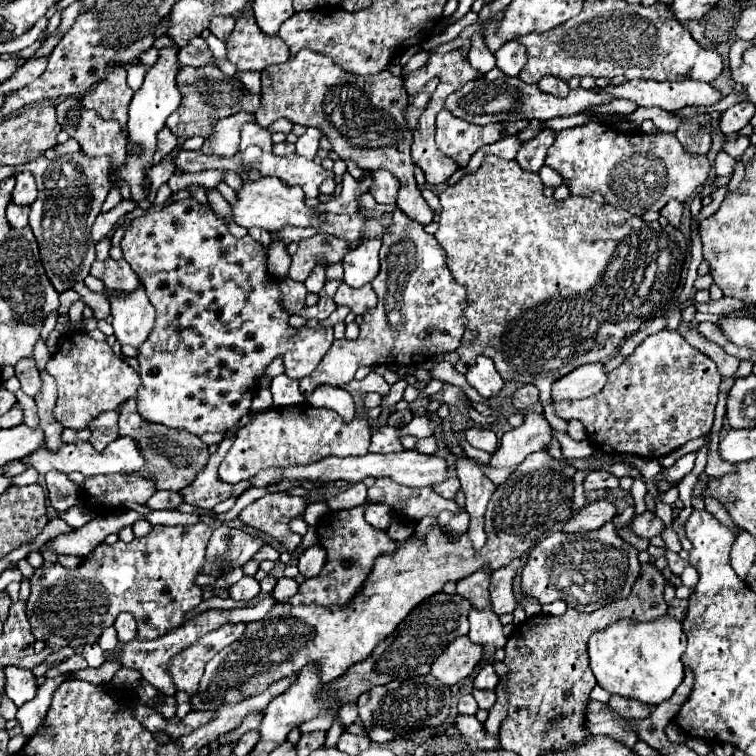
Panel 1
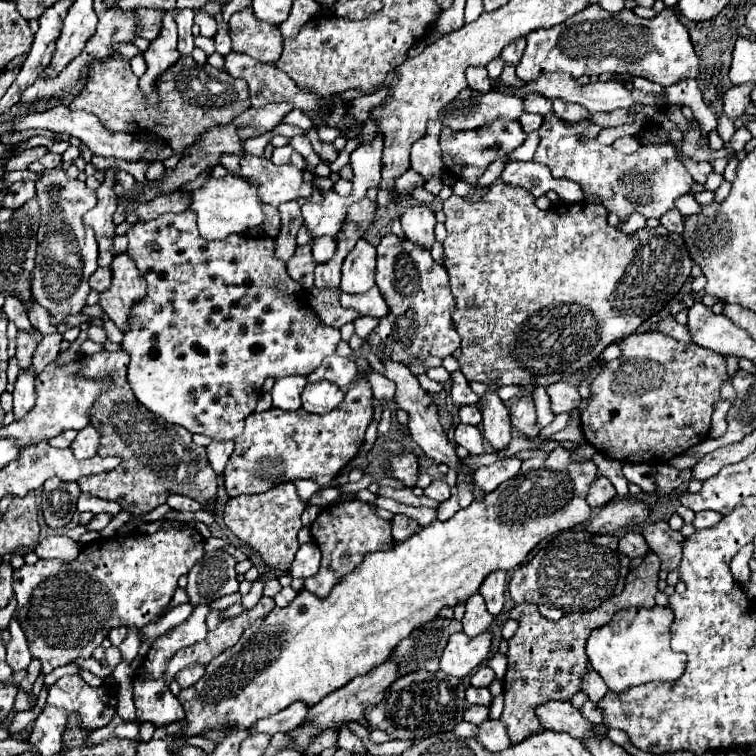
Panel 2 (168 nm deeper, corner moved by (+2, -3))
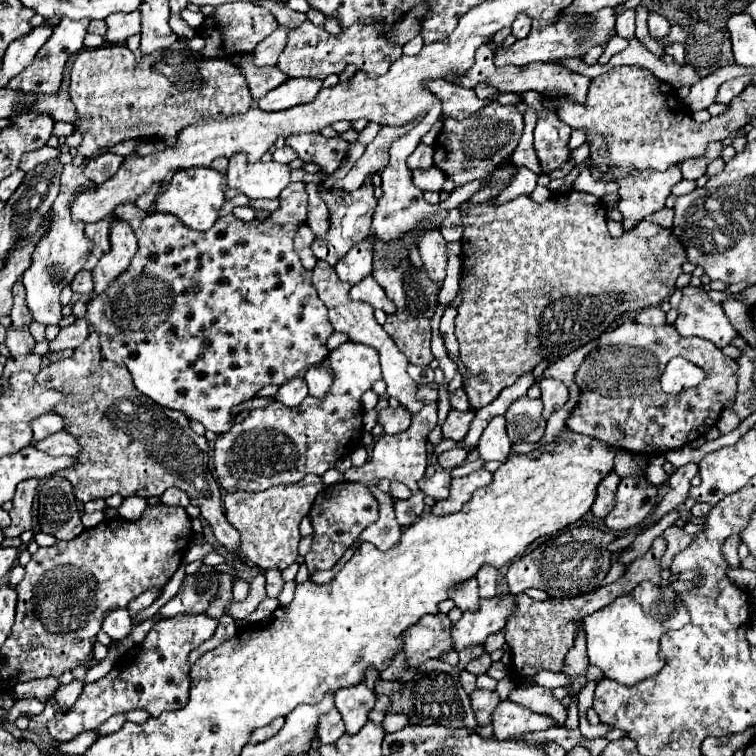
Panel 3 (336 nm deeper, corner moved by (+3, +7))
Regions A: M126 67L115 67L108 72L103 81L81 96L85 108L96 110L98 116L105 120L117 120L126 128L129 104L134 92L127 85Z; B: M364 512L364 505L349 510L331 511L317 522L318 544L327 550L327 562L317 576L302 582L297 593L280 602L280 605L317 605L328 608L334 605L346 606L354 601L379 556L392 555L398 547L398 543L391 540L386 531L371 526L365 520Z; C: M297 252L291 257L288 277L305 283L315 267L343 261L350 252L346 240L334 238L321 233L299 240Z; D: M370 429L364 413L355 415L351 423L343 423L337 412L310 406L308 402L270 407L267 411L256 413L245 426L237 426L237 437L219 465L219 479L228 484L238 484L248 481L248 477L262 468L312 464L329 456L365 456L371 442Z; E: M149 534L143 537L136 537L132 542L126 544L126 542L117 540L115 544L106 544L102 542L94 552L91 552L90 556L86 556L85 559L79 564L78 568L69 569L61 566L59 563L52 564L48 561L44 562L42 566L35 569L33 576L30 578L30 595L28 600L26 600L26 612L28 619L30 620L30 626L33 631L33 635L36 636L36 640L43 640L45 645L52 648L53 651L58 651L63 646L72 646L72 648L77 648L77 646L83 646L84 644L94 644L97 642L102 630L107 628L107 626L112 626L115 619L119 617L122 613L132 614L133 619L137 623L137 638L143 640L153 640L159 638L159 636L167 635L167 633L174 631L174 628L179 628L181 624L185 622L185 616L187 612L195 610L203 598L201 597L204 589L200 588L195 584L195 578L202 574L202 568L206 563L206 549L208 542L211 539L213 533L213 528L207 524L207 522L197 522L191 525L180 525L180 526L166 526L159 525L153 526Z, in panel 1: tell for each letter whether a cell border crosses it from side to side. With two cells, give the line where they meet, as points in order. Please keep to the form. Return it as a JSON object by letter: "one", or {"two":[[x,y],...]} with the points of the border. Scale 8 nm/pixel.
{"A":"one","B":"one","C":"one","D":"one","E":"one"}

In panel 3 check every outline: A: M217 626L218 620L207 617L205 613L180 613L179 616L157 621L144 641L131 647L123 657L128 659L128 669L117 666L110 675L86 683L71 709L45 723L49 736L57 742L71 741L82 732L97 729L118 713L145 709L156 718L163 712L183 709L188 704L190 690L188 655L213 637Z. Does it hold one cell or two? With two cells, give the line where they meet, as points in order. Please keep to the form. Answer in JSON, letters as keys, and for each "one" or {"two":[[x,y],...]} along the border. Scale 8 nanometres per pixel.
{"A":"one"}

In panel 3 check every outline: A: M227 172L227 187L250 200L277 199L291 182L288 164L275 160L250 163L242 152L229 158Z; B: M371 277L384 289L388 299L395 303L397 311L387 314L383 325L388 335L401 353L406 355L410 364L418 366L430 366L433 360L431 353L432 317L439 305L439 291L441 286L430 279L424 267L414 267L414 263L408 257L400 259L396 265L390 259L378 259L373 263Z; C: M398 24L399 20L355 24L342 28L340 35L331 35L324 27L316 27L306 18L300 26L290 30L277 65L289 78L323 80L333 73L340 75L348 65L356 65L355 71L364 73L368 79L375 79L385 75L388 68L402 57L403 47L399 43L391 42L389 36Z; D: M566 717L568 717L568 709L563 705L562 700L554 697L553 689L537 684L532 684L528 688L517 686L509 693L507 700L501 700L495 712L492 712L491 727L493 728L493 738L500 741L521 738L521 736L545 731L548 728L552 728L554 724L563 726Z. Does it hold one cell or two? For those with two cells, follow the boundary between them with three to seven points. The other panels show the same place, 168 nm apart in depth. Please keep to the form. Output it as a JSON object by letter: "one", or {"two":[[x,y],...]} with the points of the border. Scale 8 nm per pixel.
{"A":"one","B":"one","C":"one","D":{"two":[[507,700],[509,699],[532,711],[541,712],[555,723]]}}

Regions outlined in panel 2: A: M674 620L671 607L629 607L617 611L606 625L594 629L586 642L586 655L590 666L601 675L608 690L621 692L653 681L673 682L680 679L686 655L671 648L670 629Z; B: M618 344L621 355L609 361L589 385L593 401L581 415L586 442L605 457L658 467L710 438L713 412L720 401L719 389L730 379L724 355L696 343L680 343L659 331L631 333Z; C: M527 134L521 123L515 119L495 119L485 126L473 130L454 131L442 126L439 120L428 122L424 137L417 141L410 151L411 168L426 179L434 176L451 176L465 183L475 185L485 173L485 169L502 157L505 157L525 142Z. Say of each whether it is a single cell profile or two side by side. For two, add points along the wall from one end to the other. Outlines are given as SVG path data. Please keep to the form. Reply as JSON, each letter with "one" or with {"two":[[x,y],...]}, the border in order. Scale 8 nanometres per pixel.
{"A":"one","B":"one","C":{"two":[[442,126],[439,135],[439,148],[442,169],[445,175]]}}

